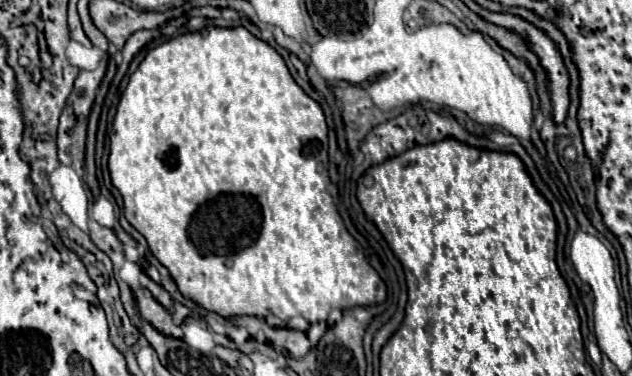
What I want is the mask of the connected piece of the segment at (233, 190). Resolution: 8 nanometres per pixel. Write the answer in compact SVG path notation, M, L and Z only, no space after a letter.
M205 27L195 33L185 33L159 47L151 49L141 61L137 71L129 77L129 85L121 95L117 115L113 121L109 173L113 185L119 189L125 203L127 221L147 239L153 255L171 271L179 291L215 311L223 317L229 315L257 315L281 317L289 321L295 315L305 317L309 323L325 321L331 309L347 309L353 305L377 305L386 299L387 289L379 273L369 265L359 243L349 235L329 191L327 175L327 123L323 109L313 101L291 77L283 57L265 41L251 35L245 27Z

